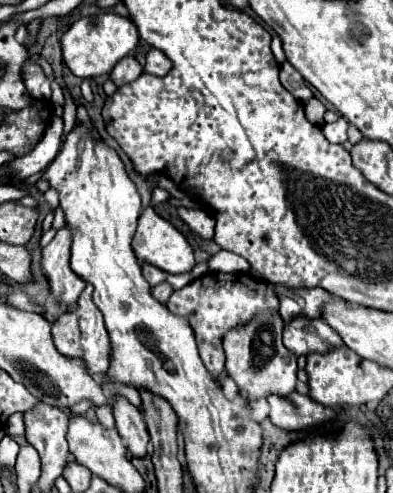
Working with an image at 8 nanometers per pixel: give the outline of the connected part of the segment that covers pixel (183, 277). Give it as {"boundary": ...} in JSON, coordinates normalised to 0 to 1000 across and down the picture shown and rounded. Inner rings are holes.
{"boundary":[[[463,554],[450,558],[427,556],[422,570],[433,574],[443,588],[461,586],[491,568],[483,554]]]}

